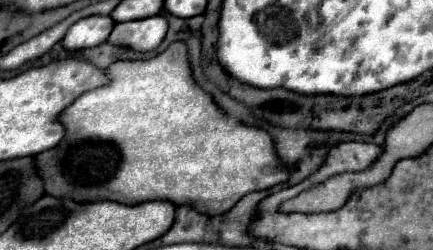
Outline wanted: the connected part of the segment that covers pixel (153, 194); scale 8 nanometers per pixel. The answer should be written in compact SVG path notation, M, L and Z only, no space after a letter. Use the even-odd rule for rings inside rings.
M184 42L170 44L150 60L118 60L104 72L108 74L110 84L76 98L76 102L62 110L60 124L68 134L68 142L72 142L72 138L100 138L100 142L116 142L124 154L136 158L136 162L128 166L128 182L120 182L120 190L108 194L108 200L120 204L168 200L174 206L186 204L200 214L216 216L228 212L244 194L268 190L288 180L288 172L280 166L270 134L232 120L212 102L210 94L196 86Z

